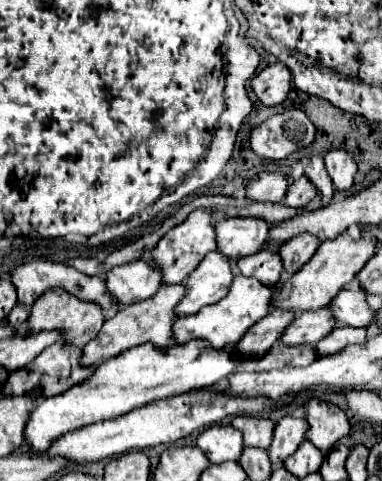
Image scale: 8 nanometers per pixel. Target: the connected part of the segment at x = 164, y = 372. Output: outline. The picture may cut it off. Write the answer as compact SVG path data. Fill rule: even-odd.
M196 340L184 346L168 346L156 350L154 346L136 346L120 354L120 358L110 358L96 366L90 376L66 392L46 398L38 402L38 406L30 412L24 444L28 446L28 454L46 452L54 440L60 436L84 428L94 422L112 420L136 406L144 406L154 400L170 398L172 394L184 394L188 390L200 390L214 386L222 378L236 372L238 362L232 358L232 348L212 350L208 342Z

